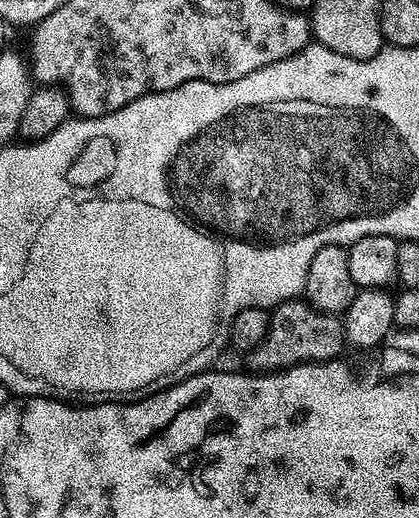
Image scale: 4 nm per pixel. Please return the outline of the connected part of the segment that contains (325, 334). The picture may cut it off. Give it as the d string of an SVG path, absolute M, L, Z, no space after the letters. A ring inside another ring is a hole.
M295 299L285 301L273 306L269 310L270 326L268 335L249 353L245 354L245 368L255 375L263 373L276 373L280 369L291 369L297 365L315 365L321 361L333 361L343 356L342 349L347 348L346 335L342 332L341 320L333 313L322 313L318 309L310 306L310 302L305 299Z

